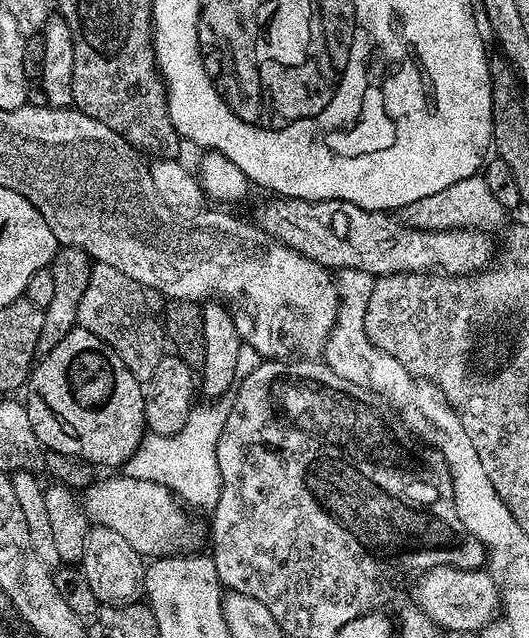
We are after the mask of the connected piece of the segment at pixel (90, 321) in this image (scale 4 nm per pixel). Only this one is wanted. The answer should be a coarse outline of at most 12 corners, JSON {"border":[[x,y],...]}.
{"border":[[95,263],[77,327],[139,382],[168,340],[147,289]]}

